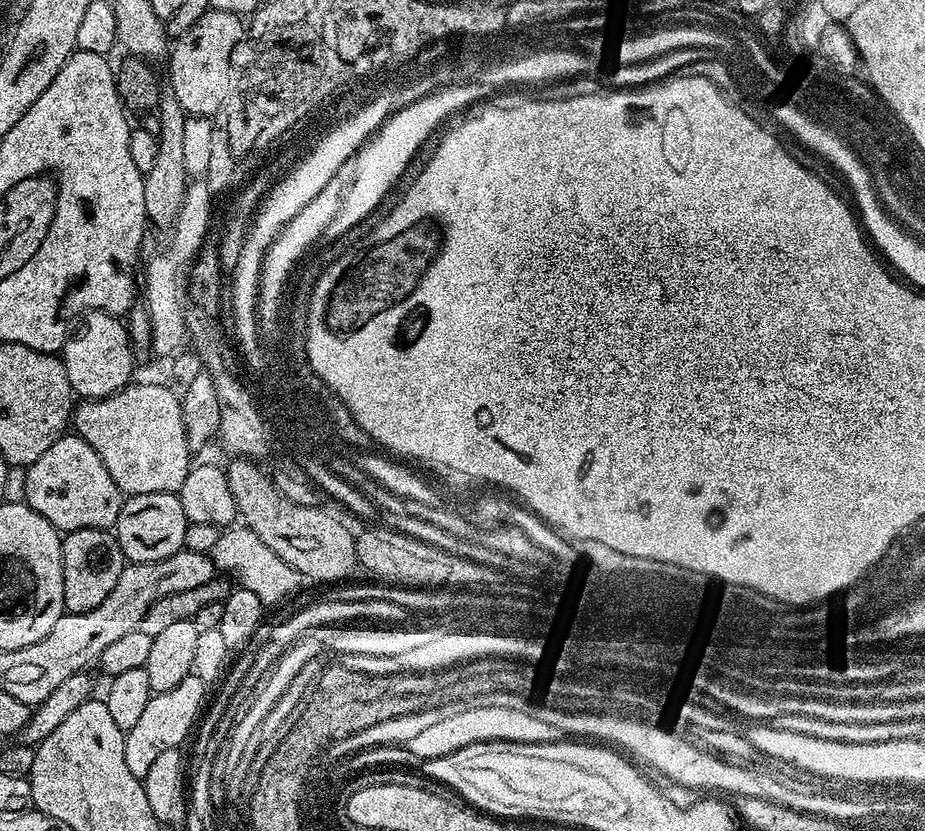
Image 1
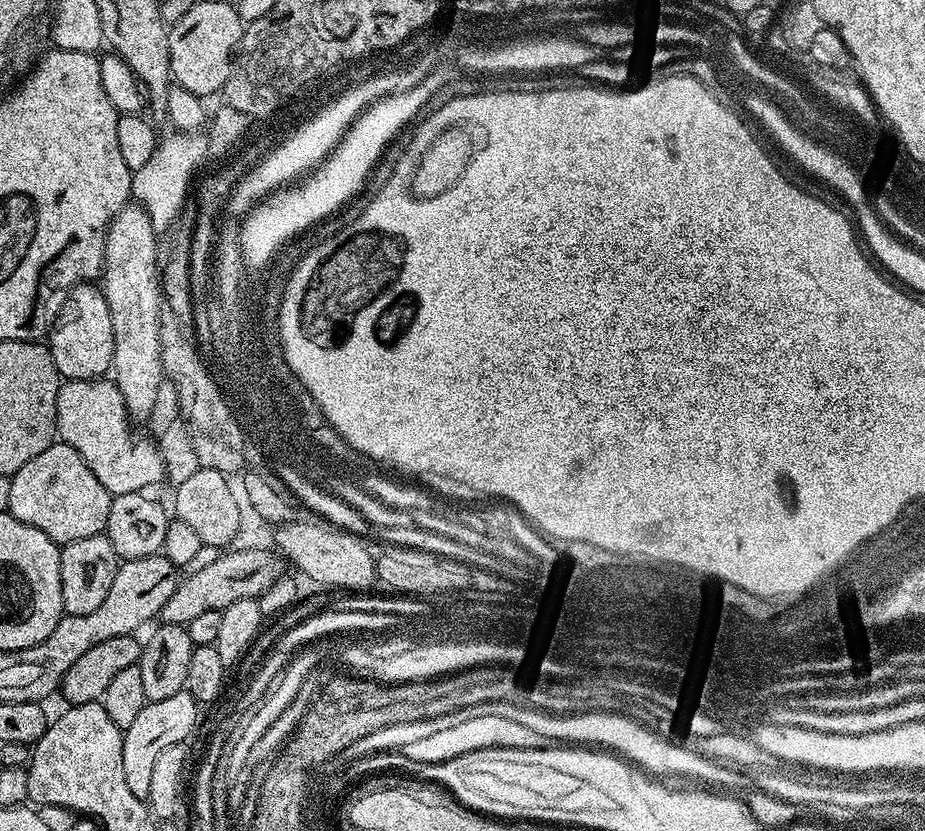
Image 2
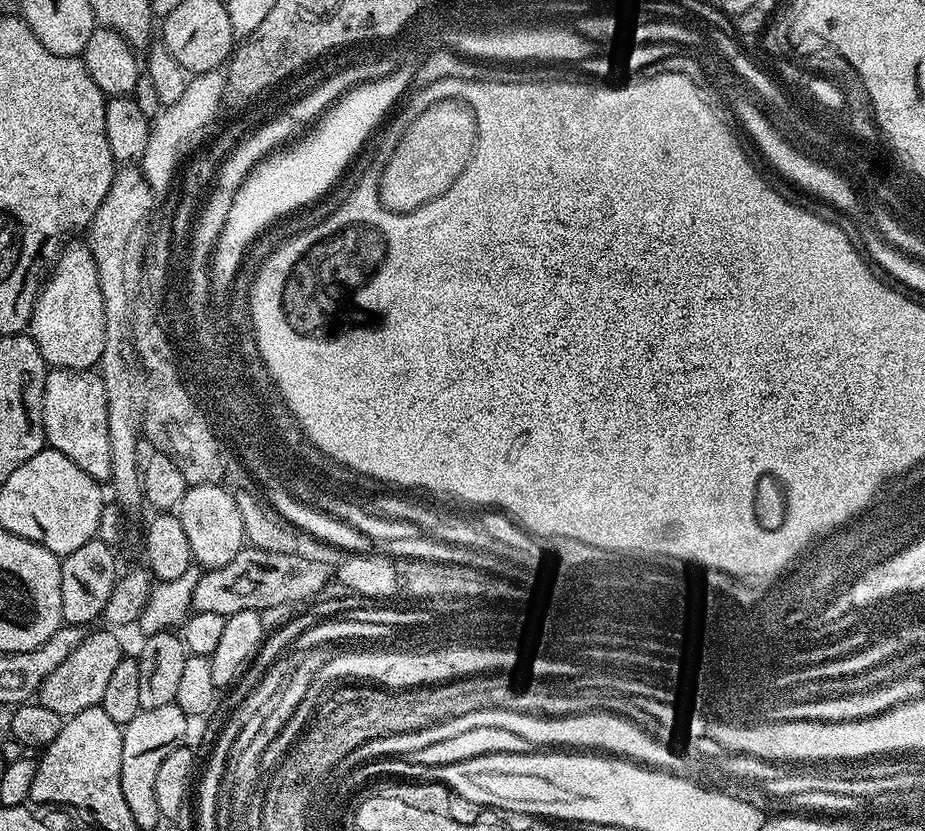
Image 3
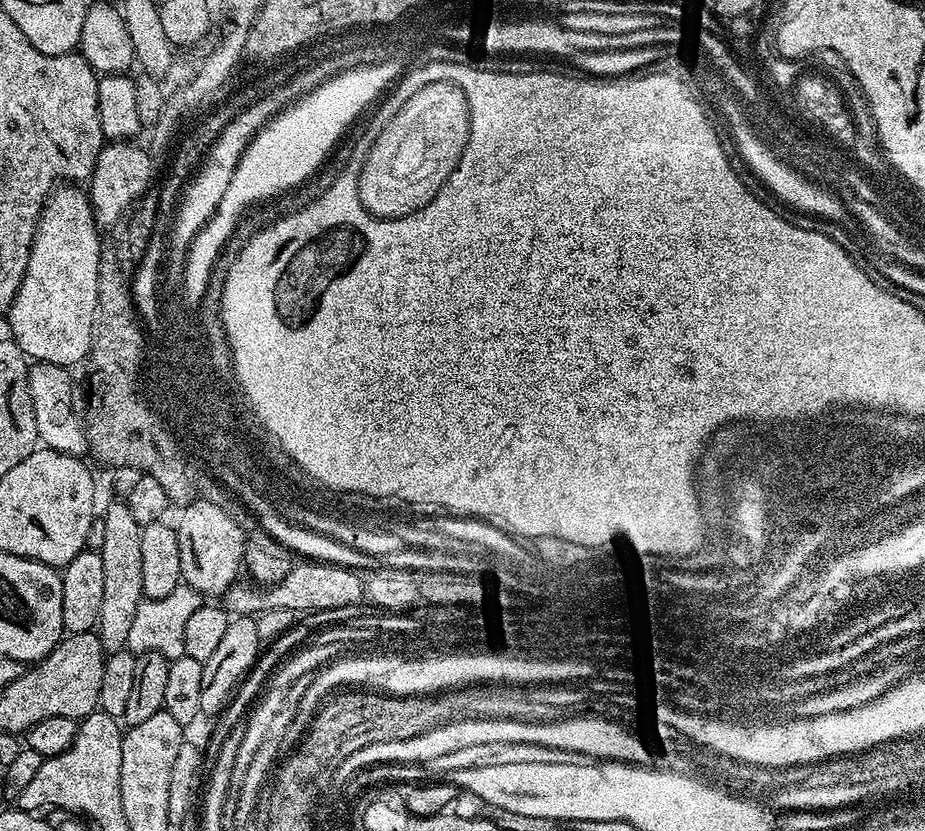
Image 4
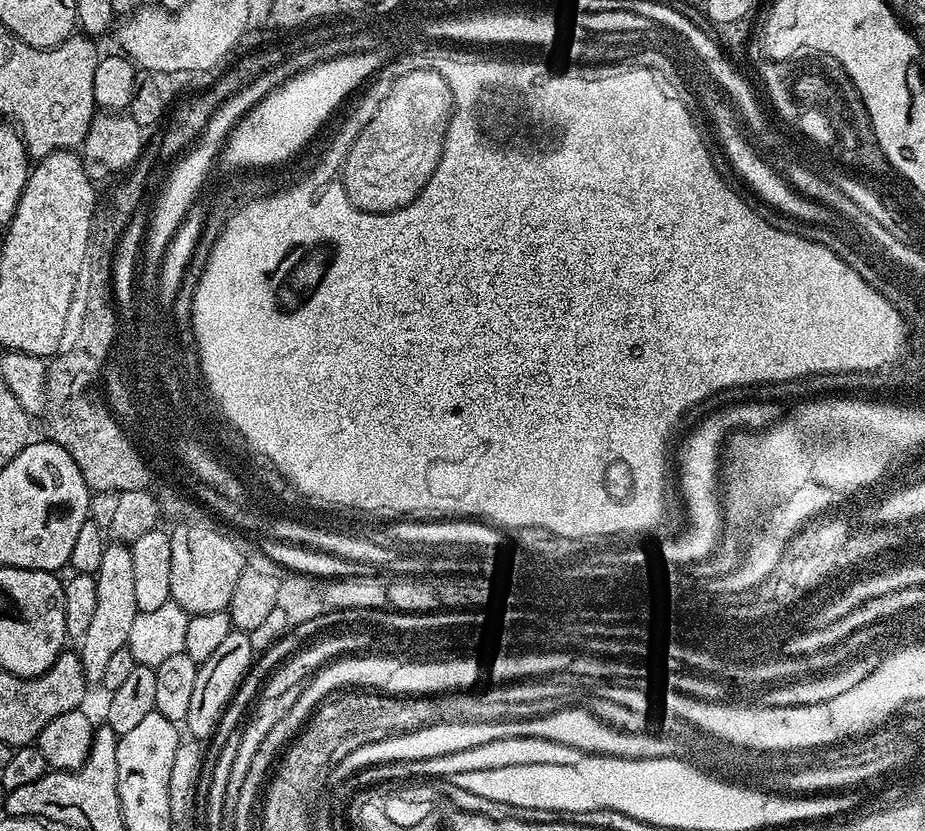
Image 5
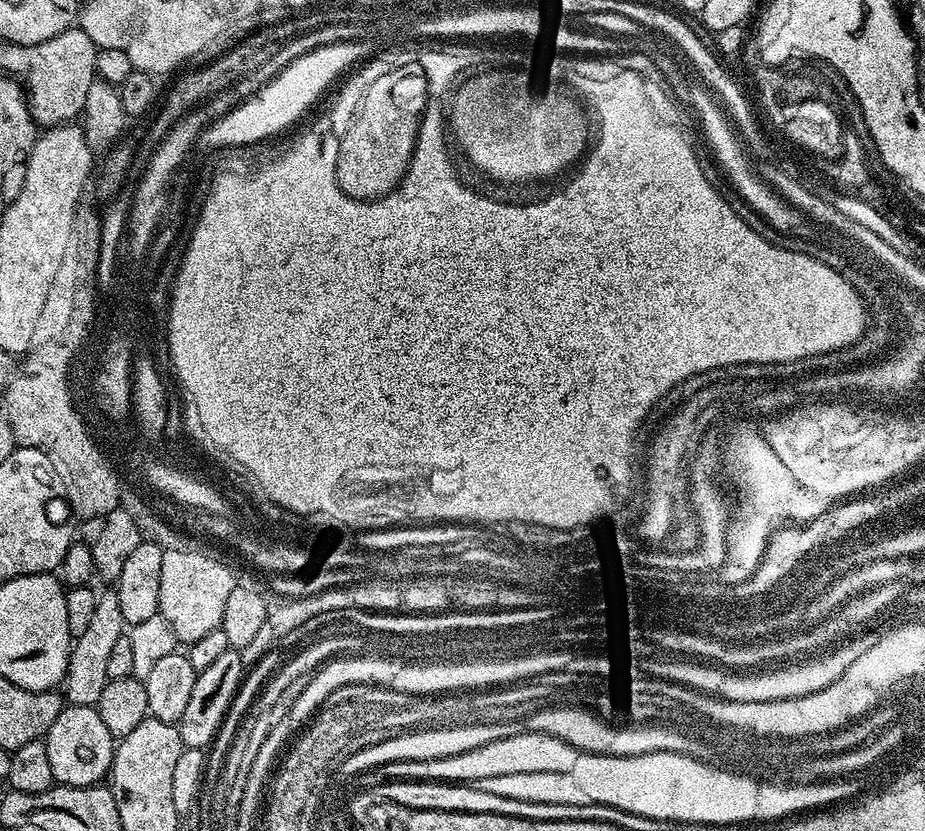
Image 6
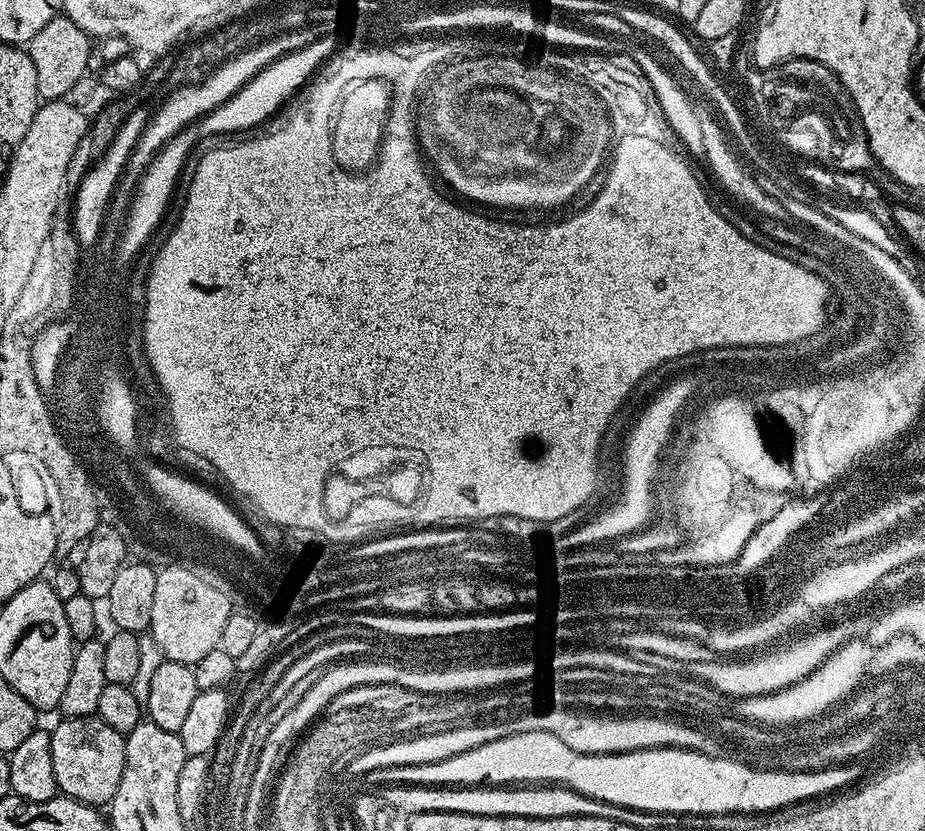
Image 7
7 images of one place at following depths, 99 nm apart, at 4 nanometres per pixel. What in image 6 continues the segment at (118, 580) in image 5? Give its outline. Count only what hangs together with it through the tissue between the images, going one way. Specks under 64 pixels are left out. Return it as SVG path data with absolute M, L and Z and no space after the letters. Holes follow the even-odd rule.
M115 590L104 593L101 591L96 597L94 619L83 634L73 639L72 653L68 655L68 673L62 681L62 692L68 704L95 706L98 698L102 698L102 690L106 690L109 681L106 665L110 659L110 650L114 650L118 638L125 635L125 632L126 625L122 618L122 609L118 606L118 594Z

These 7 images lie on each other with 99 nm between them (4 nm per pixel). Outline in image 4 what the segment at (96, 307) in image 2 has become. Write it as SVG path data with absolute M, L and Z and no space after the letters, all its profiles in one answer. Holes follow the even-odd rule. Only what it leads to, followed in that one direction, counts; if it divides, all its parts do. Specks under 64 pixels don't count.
M57 186L40 211L40 220L36 223L36 236L32 240L30 258L26 274L18 286L12 308L8 311L6 323L12 327L11 339L21 348L25 356L36 362L73 366L87 361L92 350L92 329L96 322L98 306L98 266L102 240L98 233L95 214L89 200L89 193L79 192L76 186Z

